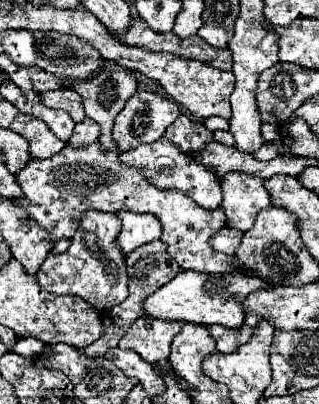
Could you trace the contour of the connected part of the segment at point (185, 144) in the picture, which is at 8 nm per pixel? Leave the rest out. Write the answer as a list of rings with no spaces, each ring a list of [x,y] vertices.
[[[179,115],[167,128],[165,138],[177,144],[181,152],[197,152],[205,146],[205,142],[211,142],[213,132],[209,132],[201,122],[193,121],[187,115]]]

